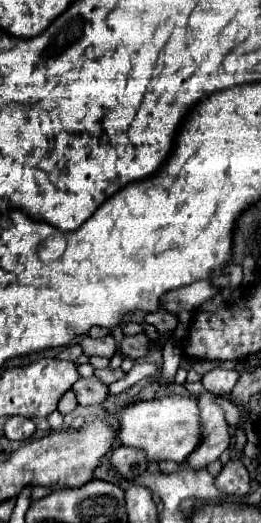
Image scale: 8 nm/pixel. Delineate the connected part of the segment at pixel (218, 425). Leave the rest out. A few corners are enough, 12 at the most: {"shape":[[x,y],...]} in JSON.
{"shape":[[213,393],[199,397],[205,439],[187,459],[207,467],[231,445],[225,411]]}

